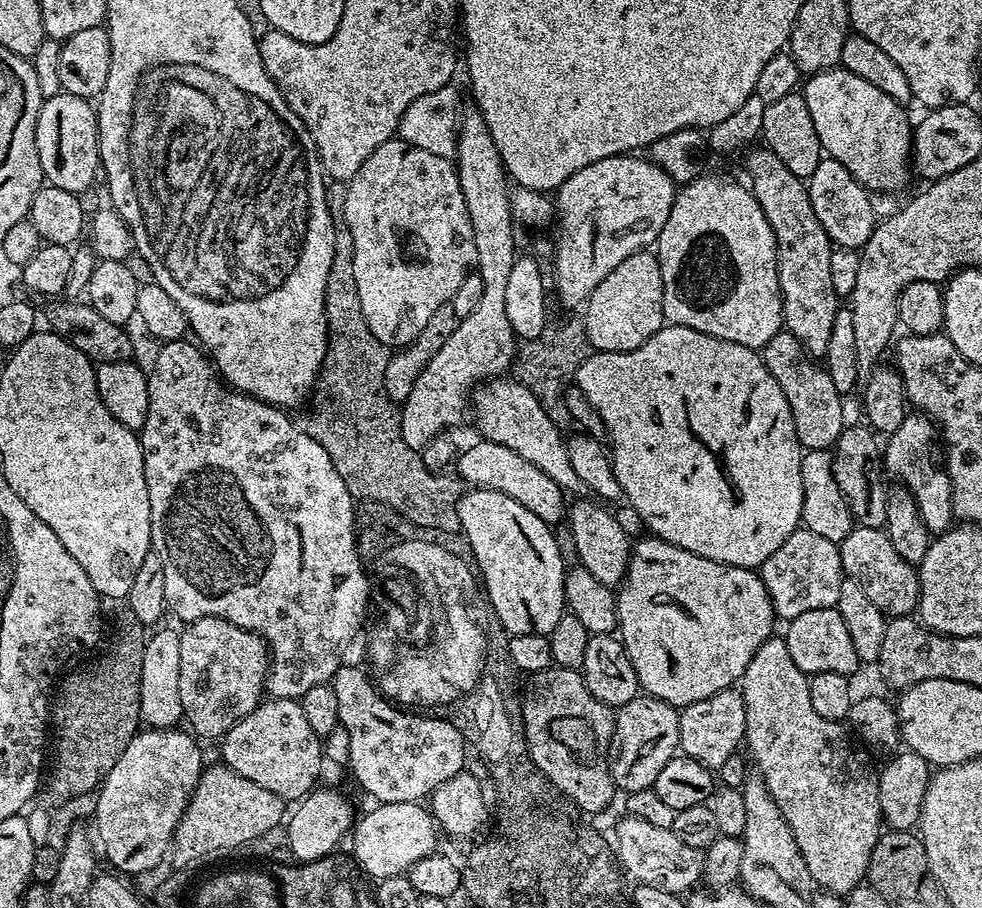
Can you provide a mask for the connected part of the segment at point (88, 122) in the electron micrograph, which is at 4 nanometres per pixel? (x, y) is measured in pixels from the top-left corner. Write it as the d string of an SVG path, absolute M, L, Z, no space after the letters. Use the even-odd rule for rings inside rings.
M61 90L57 96L47 97L40 105L36 123L38 162L44 171L45 181L58 190L77 194L95 182L101 171L100 135L96 125L96 108L89 101Z

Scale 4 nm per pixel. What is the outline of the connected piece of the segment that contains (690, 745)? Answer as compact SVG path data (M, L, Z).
M735 687L718 690L718 694L710 694L710 698L702 698L702 702L690 702L679 709L679 713L679 751L685 756L702 762L702 766L719 770L744 744L746 702L743 691Z

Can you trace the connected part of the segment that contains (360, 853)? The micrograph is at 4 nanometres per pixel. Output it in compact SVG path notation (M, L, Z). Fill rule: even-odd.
M390 802L389 804L377 803L364 817L357 819L354 831L351 833L354 859L365 877L373 876L373 881L379 882L391 876L403 876L412 868L415 868L421 860L433 855L437 851L436 836L438 837L438 825L432 819L431 811L420 802Z

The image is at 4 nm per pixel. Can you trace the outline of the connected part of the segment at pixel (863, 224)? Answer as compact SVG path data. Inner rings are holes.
M830 155L821 158L814 174L807 177L806 183L810 206L814 206L814 214L818 214L818 222L822 222L822 230L826 230L833 245L837 248L863 248L878 223L878 215L872 209L873 197L868 189L857 182L854 174L850 174L850 170L842 166L842 162Z

